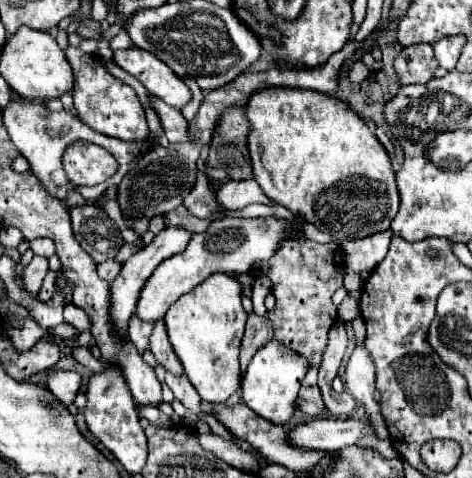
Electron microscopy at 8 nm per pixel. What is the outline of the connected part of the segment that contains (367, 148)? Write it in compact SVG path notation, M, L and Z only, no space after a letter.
M265 89L251 97L245 113L251 121L249 155L255 181L271 201L283 205L295 215L301 215L319 231L327 231L331 237L335 235L337 241L363 239L391 227L391 221L399 211L399 189L389 153L379 143L373 129L369 129L361 117L349 111L345 101L317 91Z

